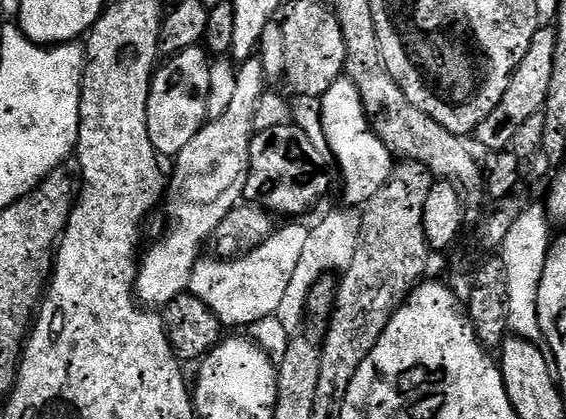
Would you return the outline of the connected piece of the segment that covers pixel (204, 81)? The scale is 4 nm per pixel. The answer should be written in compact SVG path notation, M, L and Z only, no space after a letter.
M199 45L182 49L156 68L147 99L147 131L156 153L163 159L174 159L202 131L208 120L209 71L207 50Z

